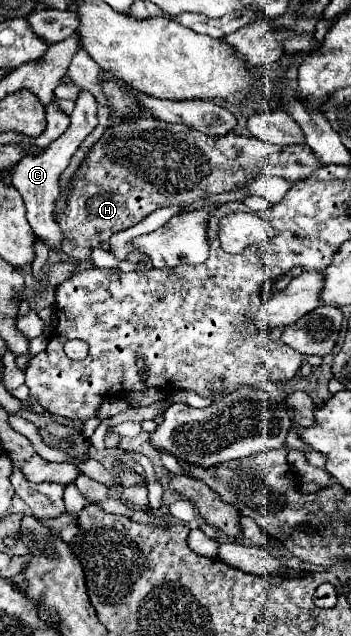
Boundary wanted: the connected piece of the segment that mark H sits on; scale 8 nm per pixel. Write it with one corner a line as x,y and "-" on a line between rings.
135,117
135,121
127,119
105,129
101,139
91,147
89,155
81,161
79,169
69,181
65,211
57,217
60,229
63,229
65,237
70,239
69,244
62,244
62,250
75,261
91,261
91,251
95,247
105,245
113,233
141,223
155,209
167,205
189,207
207,195
235,189
239,181
247,181
251,179
251,175
277,175
285,177
287,181
299,181
303,177
309,177
317,167
319,161
315,161
309,145
281,147
259,141
257,137
239,137
233,133
211,137
187,125
167,123
155,117

